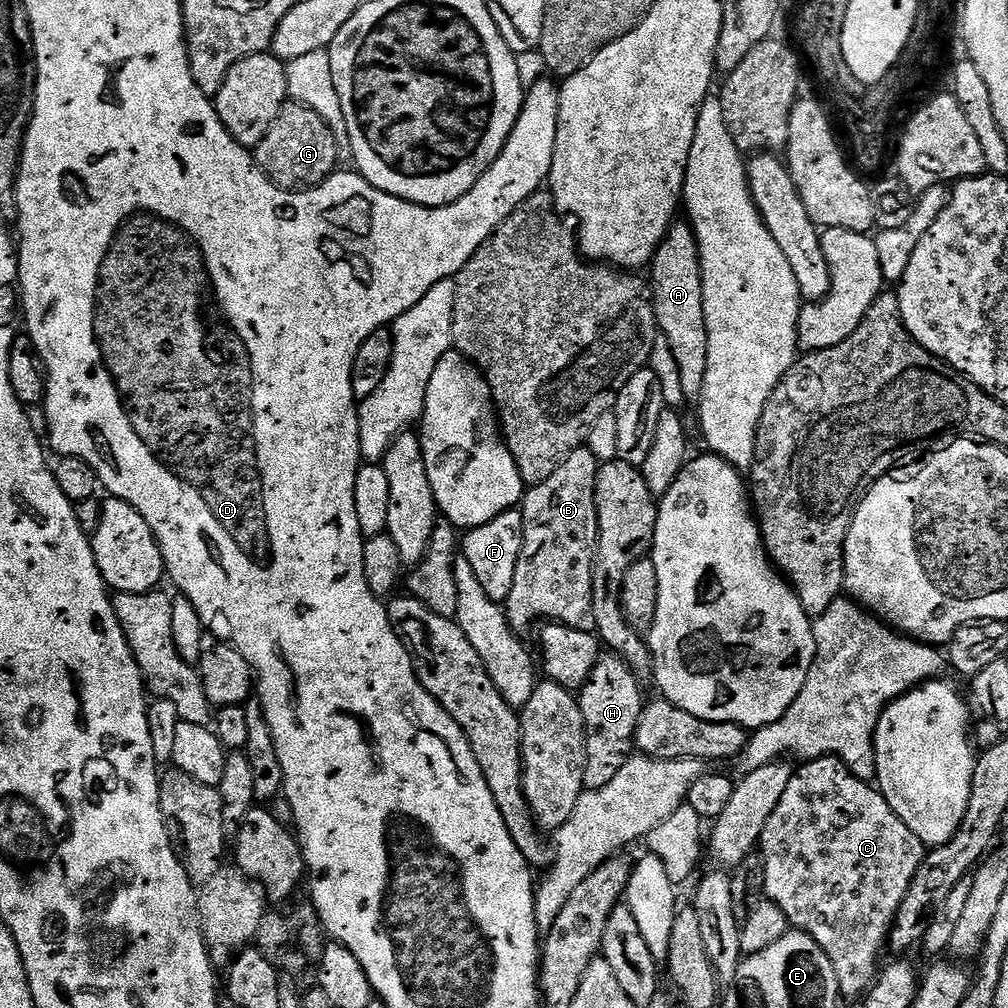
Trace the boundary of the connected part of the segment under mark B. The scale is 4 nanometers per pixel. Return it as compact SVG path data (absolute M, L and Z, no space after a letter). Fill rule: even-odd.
M588 447L574 450L550 478L541 484L533 484L525 491L522 497L522 511L524 514L524 545L522 554L518 558L518 570L514 572L514 587L510 589L510 598L506 602L506 611L508 613L508 625L513 628L517 634L524 634L524 631L531 626L535 620L539 622L555 622L565 624L574 630L595 633L596 623L594 622L594 562L596 561L596 543L598 542L598 510L596 509L596 475L600 469L601 461L594 458L594 454Z

